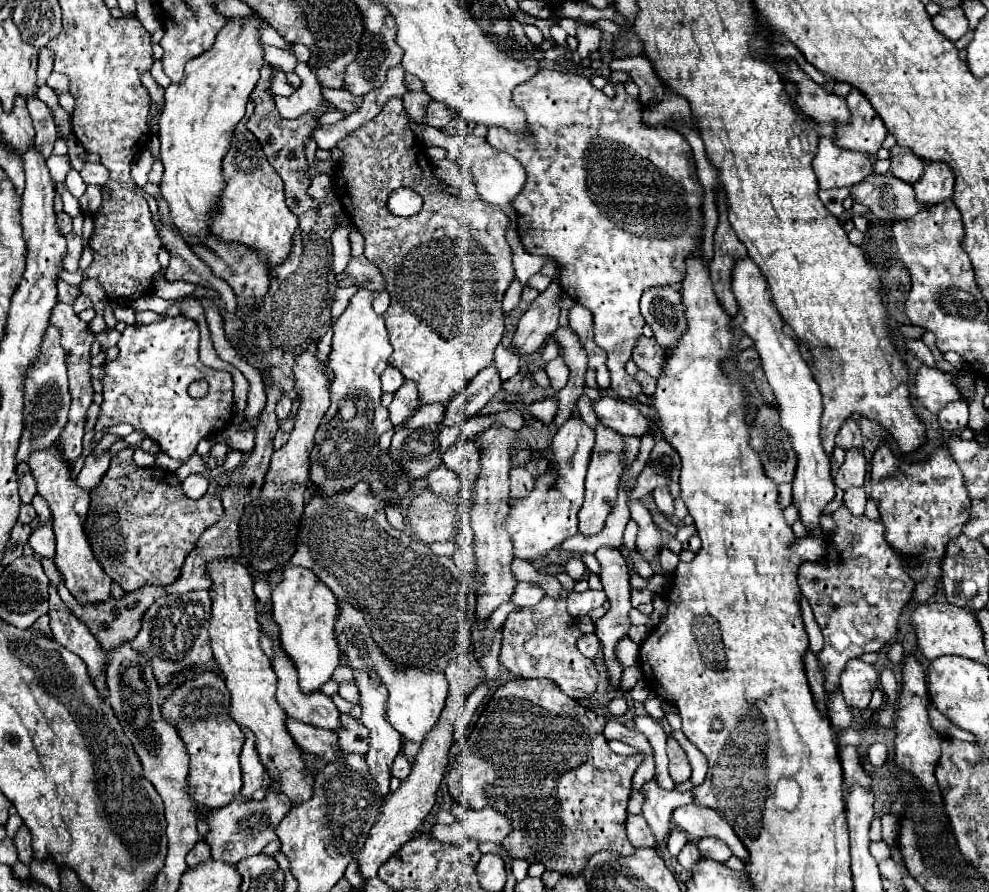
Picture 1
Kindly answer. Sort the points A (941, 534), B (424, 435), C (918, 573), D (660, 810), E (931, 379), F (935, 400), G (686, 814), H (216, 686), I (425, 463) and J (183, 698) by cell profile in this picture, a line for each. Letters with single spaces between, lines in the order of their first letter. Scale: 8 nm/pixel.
A C
B I
D
E F
G
H J

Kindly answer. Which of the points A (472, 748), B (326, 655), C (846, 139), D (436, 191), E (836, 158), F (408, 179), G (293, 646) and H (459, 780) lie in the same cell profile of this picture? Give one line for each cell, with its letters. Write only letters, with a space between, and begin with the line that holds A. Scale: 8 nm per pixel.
A H
B G
C
D F
E

